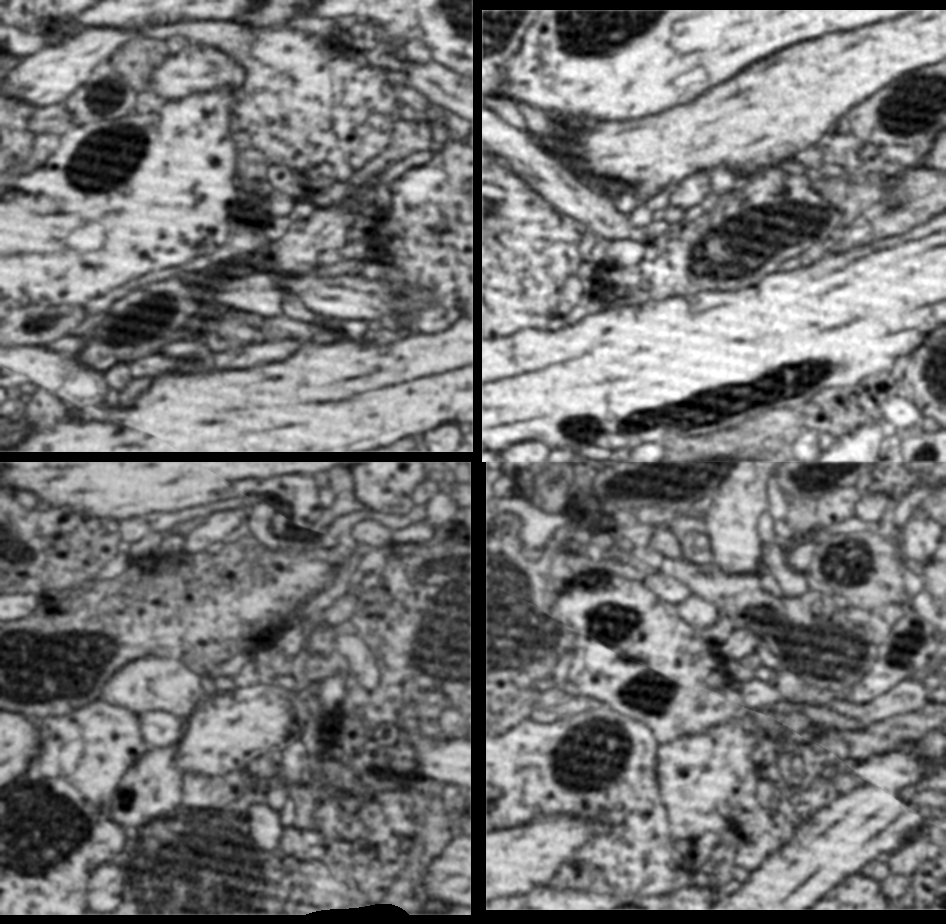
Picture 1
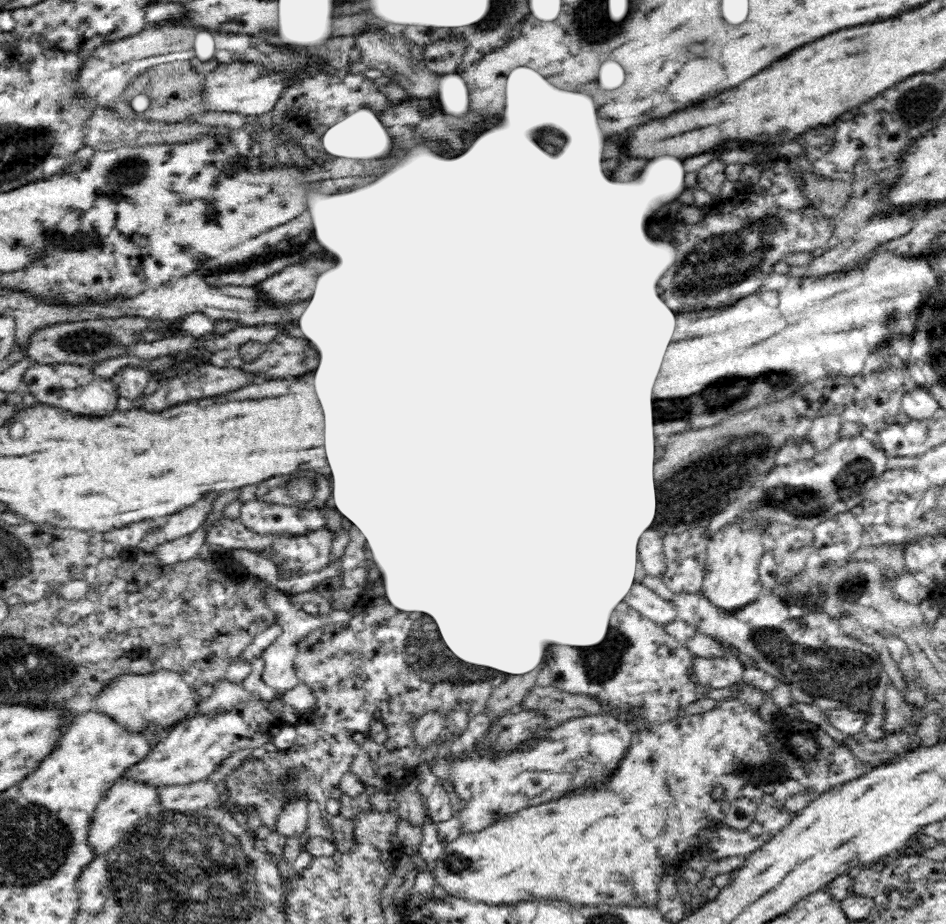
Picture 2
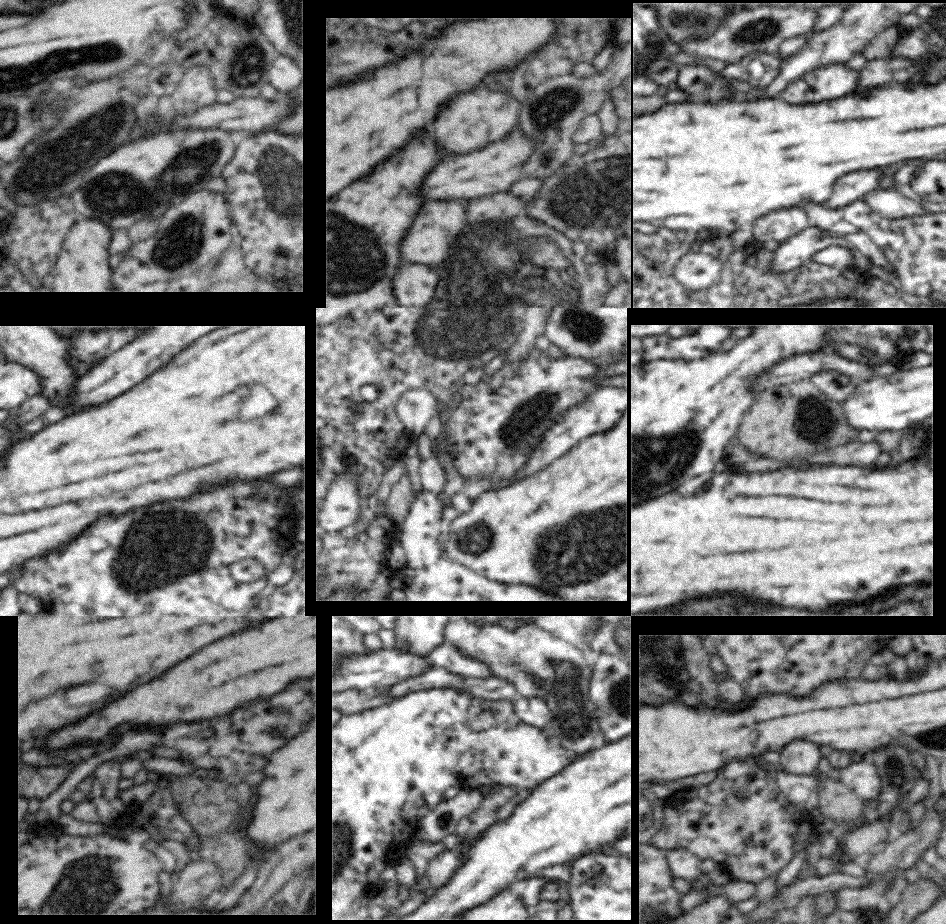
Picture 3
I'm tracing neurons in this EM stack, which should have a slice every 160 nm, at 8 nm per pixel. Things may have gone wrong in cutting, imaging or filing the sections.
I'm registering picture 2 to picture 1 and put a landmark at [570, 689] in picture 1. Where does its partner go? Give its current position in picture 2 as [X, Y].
[542, 696]

